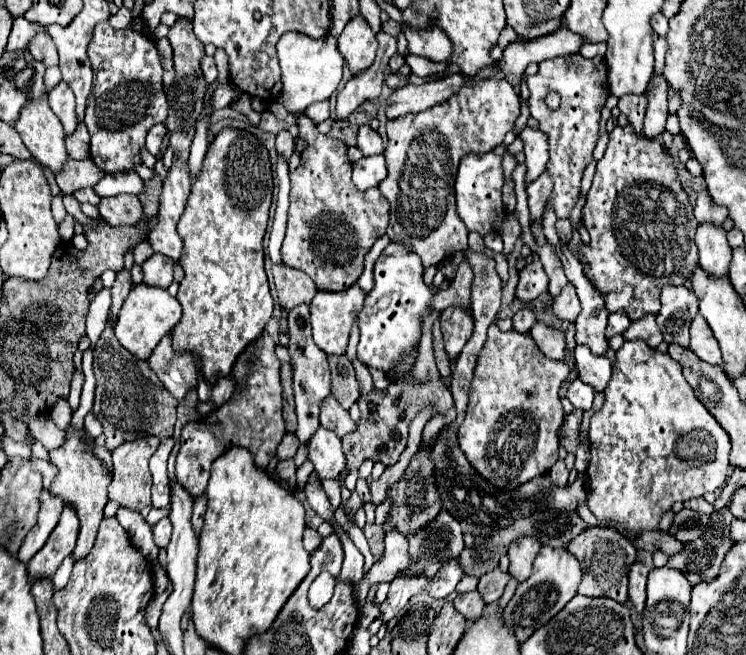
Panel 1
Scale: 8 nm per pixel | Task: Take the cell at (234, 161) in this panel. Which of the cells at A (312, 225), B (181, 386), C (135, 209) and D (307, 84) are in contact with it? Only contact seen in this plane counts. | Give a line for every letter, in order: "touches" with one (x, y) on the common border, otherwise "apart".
A: apart
B: touches (175, 348)
C: apart
D: apart

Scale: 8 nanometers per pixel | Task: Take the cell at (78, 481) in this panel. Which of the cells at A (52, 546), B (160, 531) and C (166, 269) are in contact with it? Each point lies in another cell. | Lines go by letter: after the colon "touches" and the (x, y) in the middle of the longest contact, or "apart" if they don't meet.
A: touches (79, 525)
B: apart
C: apart

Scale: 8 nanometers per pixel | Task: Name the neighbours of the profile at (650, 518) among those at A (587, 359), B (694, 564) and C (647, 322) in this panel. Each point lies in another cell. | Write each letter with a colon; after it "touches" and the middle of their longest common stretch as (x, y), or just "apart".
A: touches (610, 377)
B: apart
C: touches (643, 341)

